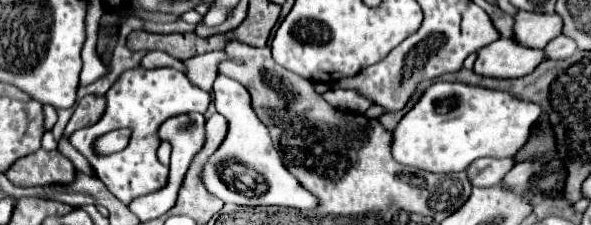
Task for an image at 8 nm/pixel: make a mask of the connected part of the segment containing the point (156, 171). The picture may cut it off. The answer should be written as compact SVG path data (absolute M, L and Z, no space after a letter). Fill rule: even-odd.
M132 68L122 72L122 76L114 82L112 90L106 94L106 100L108 100L108 106L104 116L100 118L100 124L80 128L70 136L70 144L92 164L92 168L96 170L96 176L110 188L110 192L116 198L120 198L124 204L130 204L134 198L156 192L164 188L168 182L168 168L162 166L156 156L156 150L160 146L160 140L158 140L160 124L178 114L206 112L210 104L210 94L194 86L180 70ZM116 128L132 130L132 140L128 148L108 156L98 154L94 150L96 138Z

